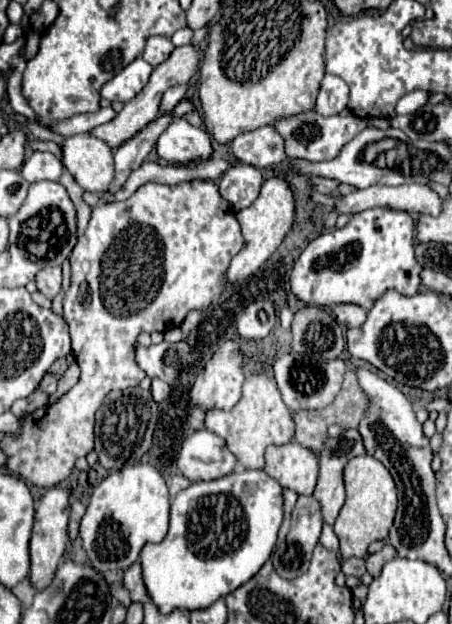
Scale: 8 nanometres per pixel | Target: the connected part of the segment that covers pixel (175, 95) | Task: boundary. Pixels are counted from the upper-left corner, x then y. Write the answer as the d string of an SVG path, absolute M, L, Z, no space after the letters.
M176 85L176 87L170 87L164 95L162 95L162 101L160 101L160 111L162 113L168 113L172 111L172 107L186 95L188 87L186 85Z

